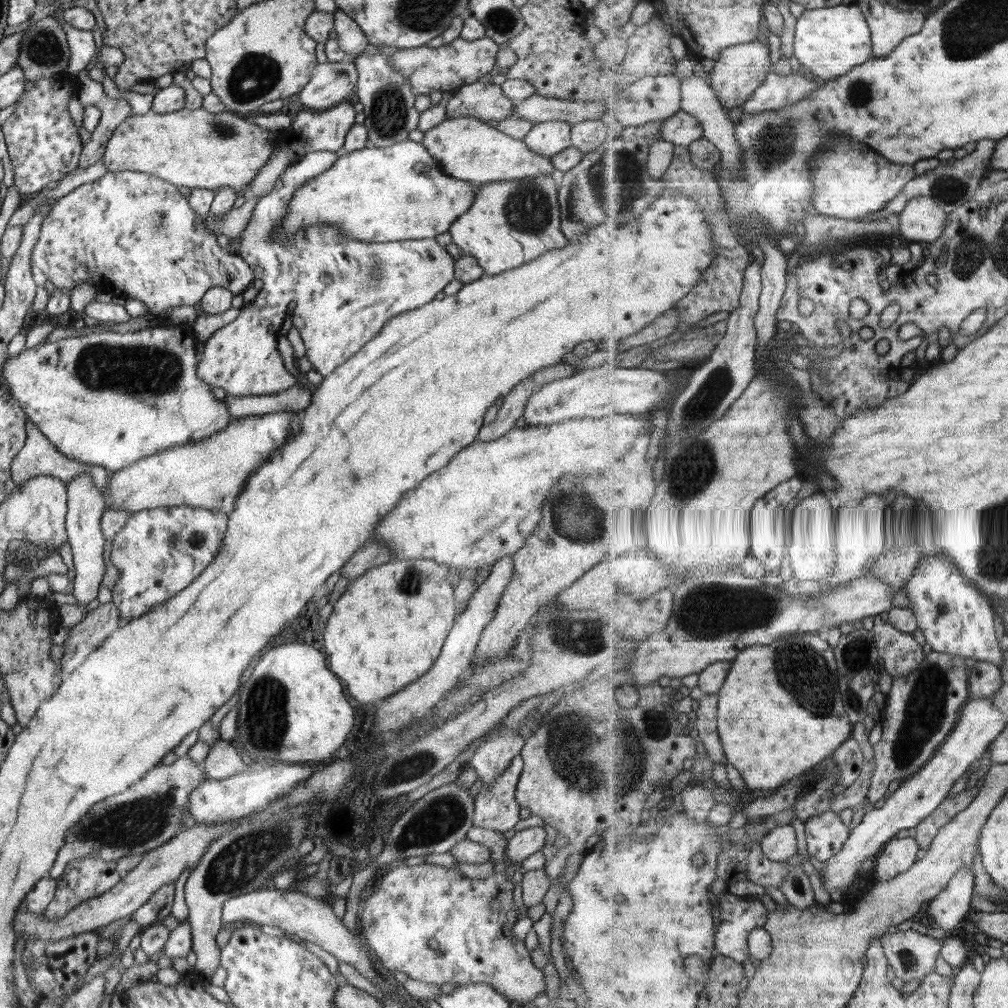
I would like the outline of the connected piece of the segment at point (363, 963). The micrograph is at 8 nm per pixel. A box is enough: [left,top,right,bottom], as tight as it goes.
[221,888,396,992]

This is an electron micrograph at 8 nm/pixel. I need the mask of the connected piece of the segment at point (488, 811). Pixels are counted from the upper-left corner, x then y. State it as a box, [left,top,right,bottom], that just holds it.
[473,756,523,834]

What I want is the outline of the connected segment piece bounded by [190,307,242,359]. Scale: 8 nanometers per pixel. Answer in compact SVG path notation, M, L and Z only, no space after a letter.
M230 308L221 314L207 314L200 313L198 319L190 326L195 335L196 356L202 358L202 350L204 350L204 343L214 332L220 330L224 326L235 322L240 316L242 308Z

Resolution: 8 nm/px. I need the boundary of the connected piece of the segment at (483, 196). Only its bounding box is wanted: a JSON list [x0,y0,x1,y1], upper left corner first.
[450,175,568,275]

